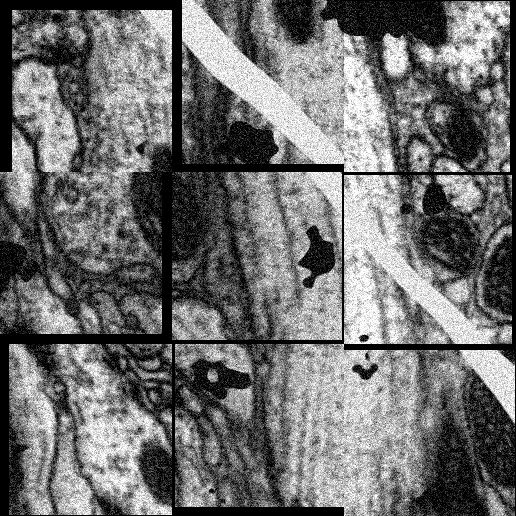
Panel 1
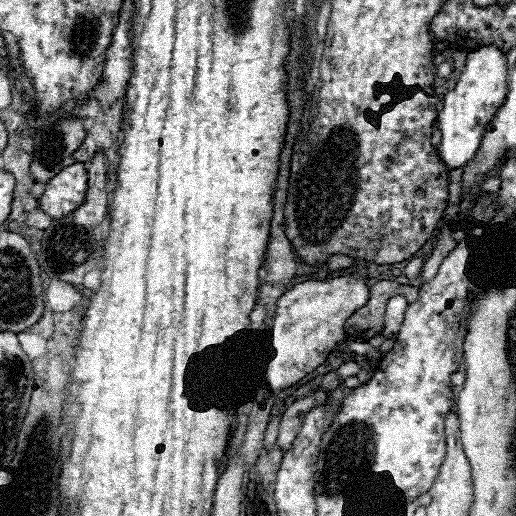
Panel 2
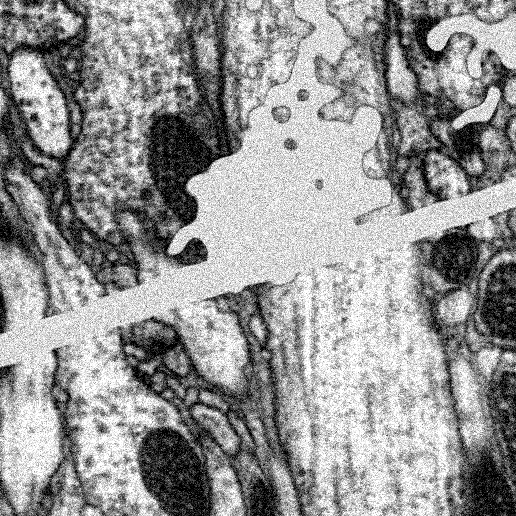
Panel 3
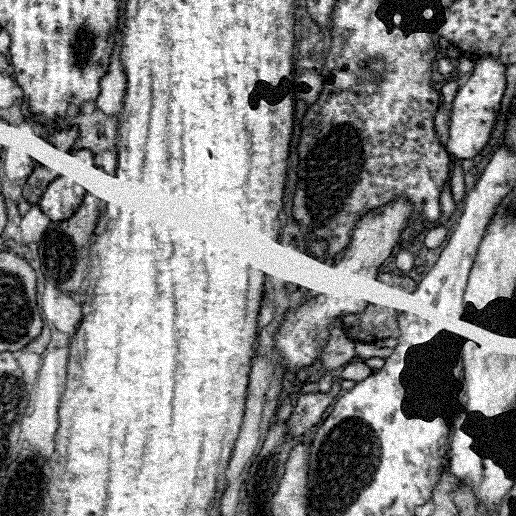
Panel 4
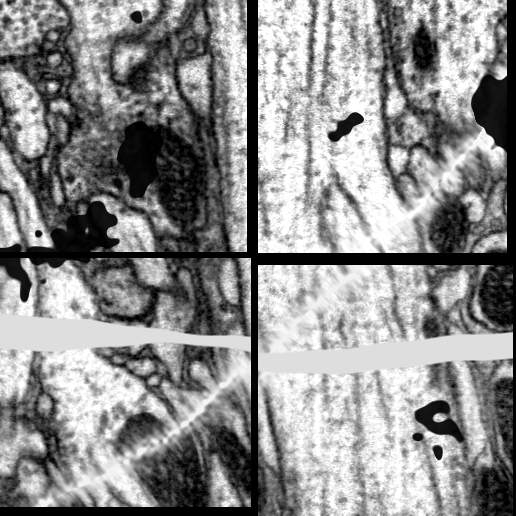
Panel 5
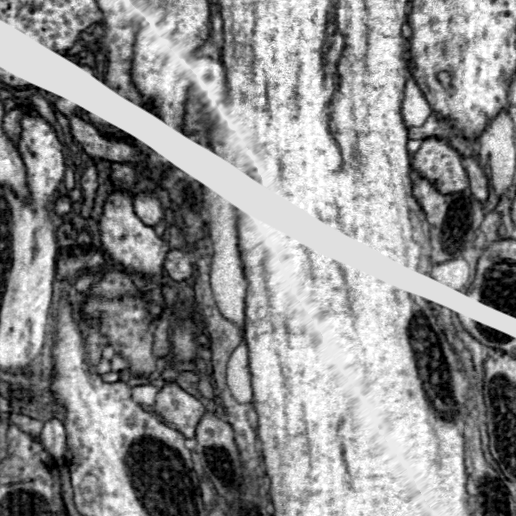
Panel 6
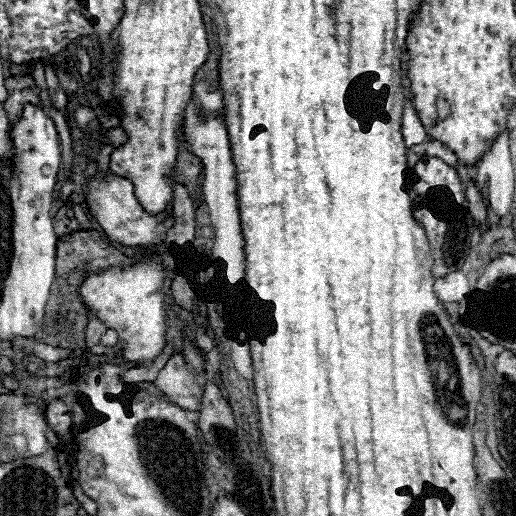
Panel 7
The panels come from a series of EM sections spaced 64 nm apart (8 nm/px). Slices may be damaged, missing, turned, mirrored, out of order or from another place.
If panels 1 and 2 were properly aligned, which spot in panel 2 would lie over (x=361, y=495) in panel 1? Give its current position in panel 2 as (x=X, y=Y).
(x=128, y=465)

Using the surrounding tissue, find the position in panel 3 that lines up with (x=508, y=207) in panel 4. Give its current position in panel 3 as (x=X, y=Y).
(x=7, y=204)

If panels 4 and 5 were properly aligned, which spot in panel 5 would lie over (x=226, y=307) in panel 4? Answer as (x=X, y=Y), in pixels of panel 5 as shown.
(x=277, y=299)

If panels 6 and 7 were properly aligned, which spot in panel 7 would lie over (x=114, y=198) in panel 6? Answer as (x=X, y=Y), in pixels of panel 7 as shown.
(x=113, y=186)

